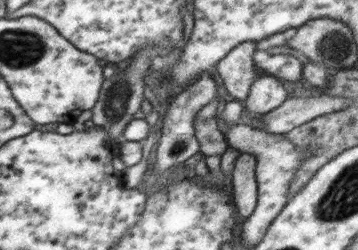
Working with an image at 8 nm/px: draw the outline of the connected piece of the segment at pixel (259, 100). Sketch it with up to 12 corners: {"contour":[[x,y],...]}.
{"contour":[[273,75],[257,76],[243,105],[264,116],[285,103],[287,90]]}

